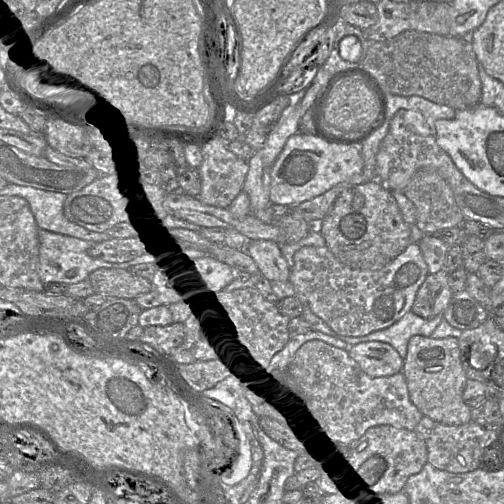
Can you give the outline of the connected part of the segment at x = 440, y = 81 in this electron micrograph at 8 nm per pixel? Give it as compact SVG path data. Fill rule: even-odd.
M408 30L385 41L370 41L361 66L386 93L421 96L456 111L480 104L482 85L478 61L469 37L444 36Z

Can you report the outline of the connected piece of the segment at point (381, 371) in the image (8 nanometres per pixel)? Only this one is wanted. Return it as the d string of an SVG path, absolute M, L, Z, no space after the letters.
M366 341L351 345L348 353L370 377L391 376L402 371L404 359L389 343Z

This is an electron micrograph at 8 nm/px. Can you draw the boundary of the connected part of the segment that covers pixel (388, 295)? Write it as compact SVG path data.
M419 242L410 243L402 253L376 270L351 268L338 260L326 245L302 247L295 252L293 259L289 281L293 284L295 296L336 333L353 337L385 329L397 322L411 310L417 291L429 274Z

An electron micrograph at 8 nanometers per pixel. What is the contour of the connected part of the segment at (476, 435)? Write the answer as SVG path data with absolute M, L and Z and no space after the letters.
M423 416L415 432L427 447L428 463L437 469L452 473L465 473L480 468L483 450L492 443L498 443L498 431L488 430L474 422L463 425L444 425Z

